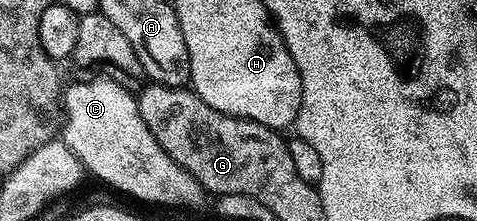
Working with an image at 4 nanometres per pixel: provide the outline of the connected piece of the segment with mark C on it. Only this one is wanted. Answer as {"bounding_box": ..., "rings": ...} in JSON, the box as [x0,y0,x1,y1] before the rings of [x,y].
{"bounding_box":[61,78,204,204],"rings":[[[99,78],[103,80],[83,80],[80,84],[71,84],[62,89],[61,92],[61,139],[69,150],[73,150],[73,154],[83,163],[84,169],[88,173],[91,172],[99,180],[104,180],[111,188],[116,188],[119,192],[124,192],[127,196],[132,196],[135,200],[144,200],[147,204],[195,204],[199,198],[204,197],[203,187],[192,178],[192,176],[181,166],[177,166],[169,154],[165,154],[165,150],[161,150],[161,146],[153,138],[153,134],[149,134],[149,130],[145,126],[145,122],[139,113],[139,101],[136,93],[132,89],[121,86],[117,82],[113,82],[109,78]]]}

